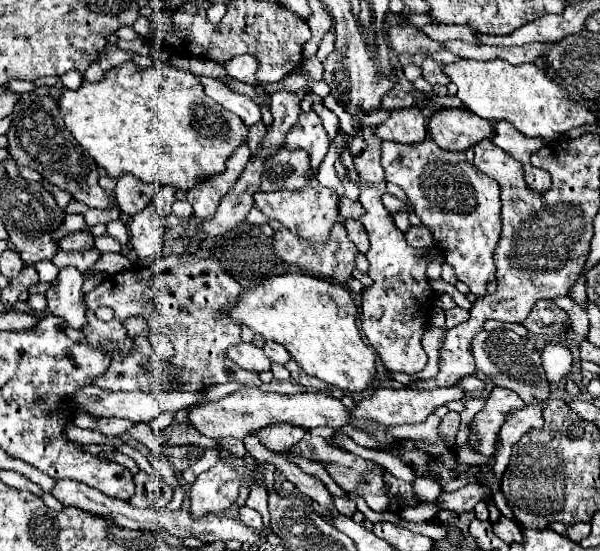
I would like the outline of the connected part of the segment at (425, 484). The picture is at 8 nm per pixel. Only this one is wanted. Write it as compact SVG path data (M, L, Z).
M417 478L417 480L413 482L413 486L415 486L417 498L419 498L421 502L423 502L423 500L437 500L437 496L443 492L441 486L439 486L435 480L431 480L431 478Z

